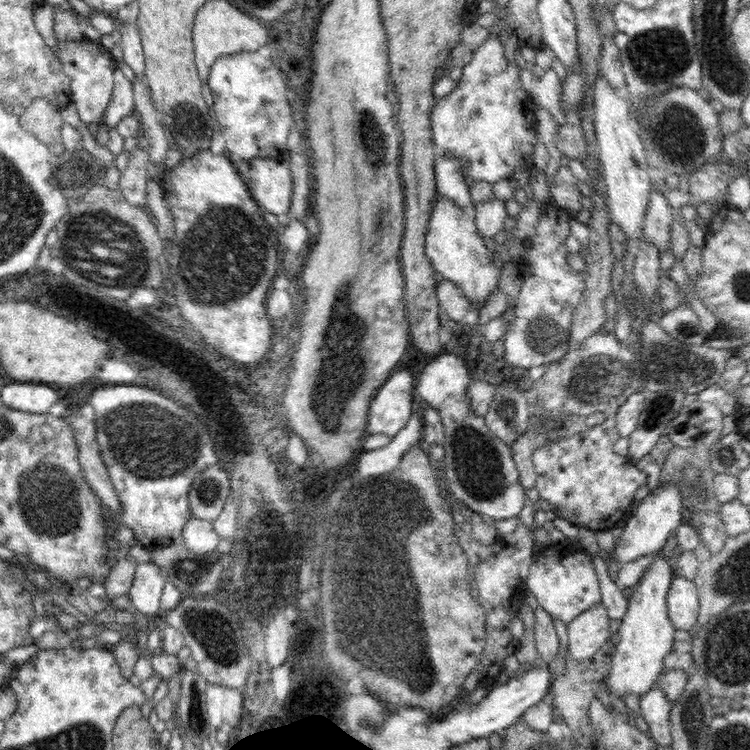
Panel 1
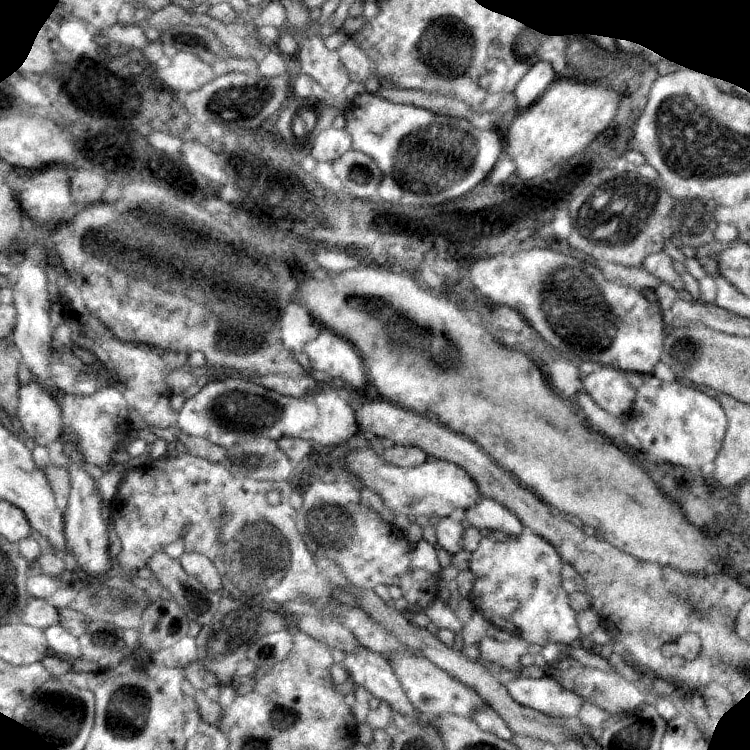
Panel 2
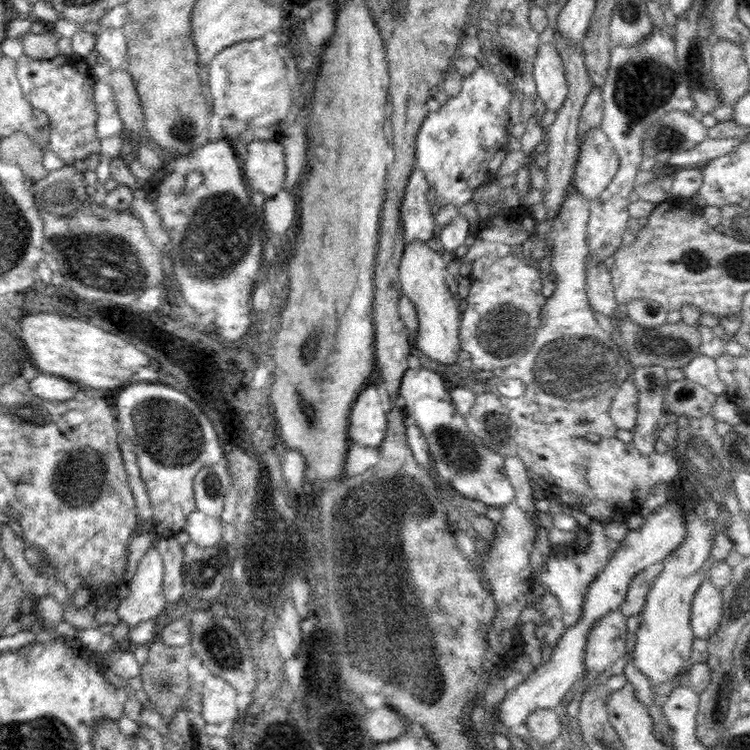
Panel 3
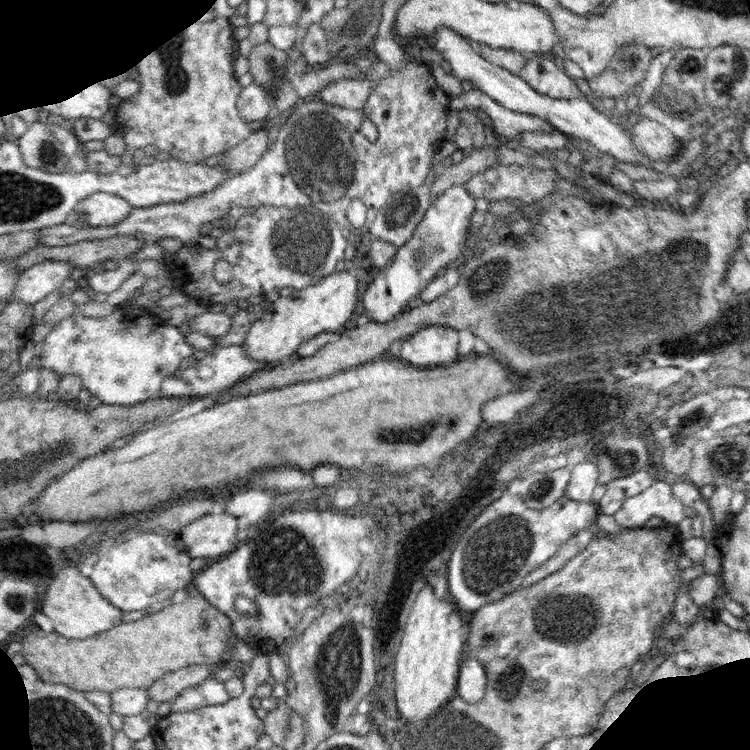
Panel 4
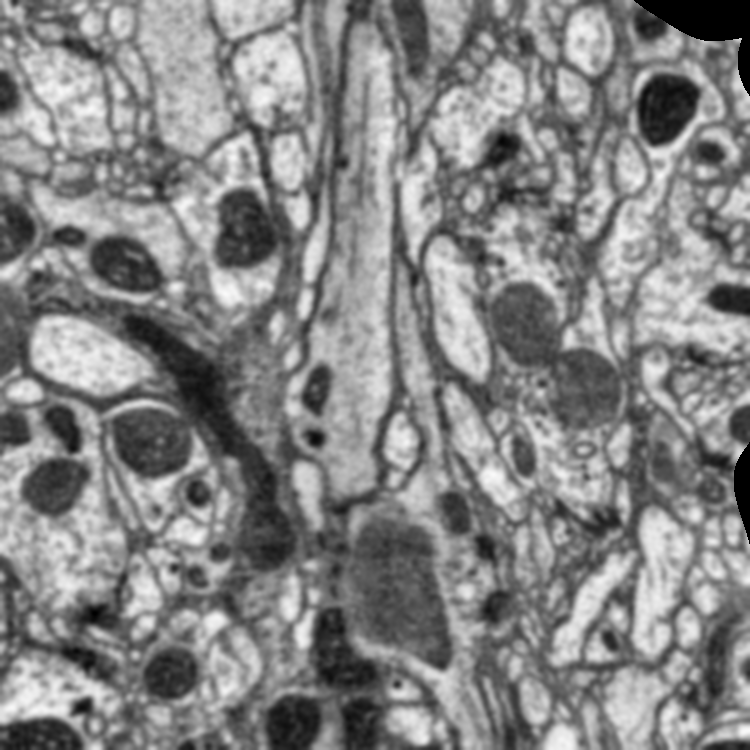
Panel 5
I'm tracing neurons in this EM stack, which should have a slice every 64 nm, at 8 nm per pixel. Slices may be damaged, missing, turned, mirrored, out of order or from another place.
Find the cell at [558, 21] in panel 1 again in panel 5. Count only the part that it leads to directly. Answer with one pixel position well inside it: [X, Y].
[574, 92]

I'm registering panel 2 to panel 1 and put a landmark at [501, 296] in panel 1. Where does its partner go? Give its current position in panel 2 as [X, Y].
[381, 503]

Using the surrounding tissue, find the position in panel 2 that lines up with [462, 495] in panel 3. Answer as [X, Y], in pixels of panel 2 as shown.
[209, 385]

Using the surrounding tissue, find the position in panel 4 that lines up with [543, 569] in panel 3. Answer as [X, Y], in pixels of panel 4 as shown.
[510, 150]

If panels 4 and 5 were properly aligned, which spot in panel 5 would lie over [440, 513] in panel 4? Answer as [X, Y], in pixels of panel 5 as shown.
[224, 402]

